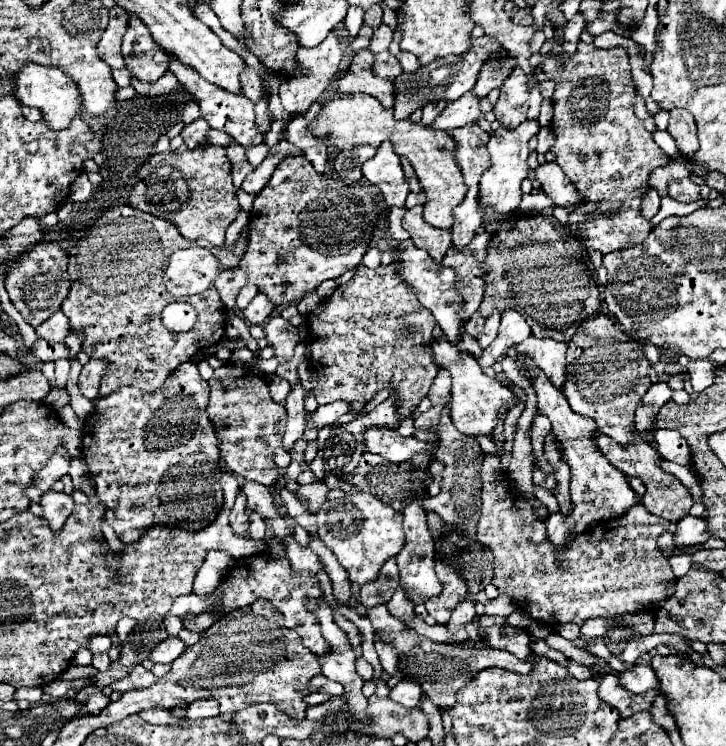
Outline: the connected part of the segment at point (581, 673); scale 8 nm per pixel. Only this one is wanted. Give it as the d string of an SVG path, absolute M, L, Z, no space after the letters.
M570 661L568 671L574 678L577 678L578 680L587 680L592 678L589 668L573 661Z

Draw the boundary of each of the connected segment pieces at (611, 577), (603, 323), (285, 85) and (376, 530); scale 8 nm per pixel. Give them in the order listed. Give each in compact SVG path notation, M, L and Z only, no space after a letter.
M493 440L493 444L495 444L495 448L497 448L497 454L485 454L483 468L481 468L481 478L483 478L481 500L483 500L483 506L481 506L481 518L479 518L479 524L477 524L477 540L479 540L485 548L489 548L489 550L493 552L493 572L495 572L495 574L493 574L493 584L499 588L501 594L509 594L519 610L527 612L531 618L535 618L535 620L539 620L539 622L551 626L551 628L563 626L563 624L567 624L567 622L573 622L573 624L577 624L577 626L583 626L583 622L587 622L589 618L597 618L597 616L603 618L603 620L617 620L617 618L621 618L621 616L625 616L625 614L651 612L651 606L653 606L653 604L665 600L667 590L669 590L669 588L675 584L675 580L677 580L675 574L671 572L669 560L667 560L667 558L661 554L661 550L657 548L657 538L659 538L659 536L667 530L667 526L669 526L667 520L663 520L663 518L659 518L659 516L653 516L653 514L647 512L643 506L633 506L627 514L619 516L619 524L617 524L617 526L613 526L613 528L609 528L609 526L603 526L603 528L597 526L597 528L593 528L591 532L579 534L563 552L559 552L559 550L553 552L553 544L545 538L545 532L547 532L547 528L545 528L545 518L537 518L537 516L533 514L533 500L535 500L535 498L523 498L523 496L519 494L519 490L513 490L513 488L511 488L509 476L499 468L499 462L501 462L501 456L503 456L503 452L505 452L505 446L503 446L501 442L495 442L495 440Z
M605 314L583 320L577 334L569 342L567 350L567 376L563 382L563 394L575 414L589 416L599 424L599 430L613 438L617 444L631 444L633 438L653 436L651 432L635 432L635 408L641 396L651 386L651 364L643 352L643 344L629 338L619 326Z
M331 30L327 34L327 40L323 40L321 44L317 44L315 48L299 48L297 50L297 62L299 66L305 70L301 76L287 76L281 80L281 88L279 88L279 98L281 104L287 112L305 112L311 102L319 100L319 96L323 94L323 90L329 86L331 78L335 78L337 70L339 70L339 62L341 62L341 42L335 34L335 30Z
M359 492L347 494L347 498L325 500L323 508L315 514L319 526L319 538L335 552L339 564L349 574L349 582L363 586L369 580L377 578L379 568L391 556L395 556L403 548L403 526L401 512L397 514L383 500Z

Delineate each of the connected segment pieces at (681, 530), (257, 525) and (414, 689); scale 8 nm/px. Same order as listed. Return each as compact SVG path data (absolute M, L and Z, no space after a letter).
M691 514L683 516L677 522L677 532L675 532L675 544L677 546L697 546L707 540L707 520L705 518L695 518Z
M251 512L248 521L250 537L254 540L264 539L267 527L263 518L256 512Z
M401 680L391 692L391 700L397 700L401 706L407 706L407 708L415 708L419 706L419 698L421 698L421 688L415 684L415 682L409 682L409 680Z

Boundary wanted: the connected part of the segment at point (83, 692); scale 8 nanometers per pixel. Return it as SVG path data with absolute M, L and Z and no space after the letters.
M85 686L77 692L75 700L83 702L83 714L99 714L111 700L97 686Z

